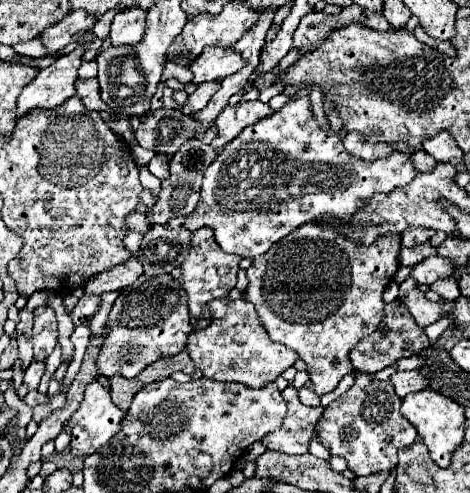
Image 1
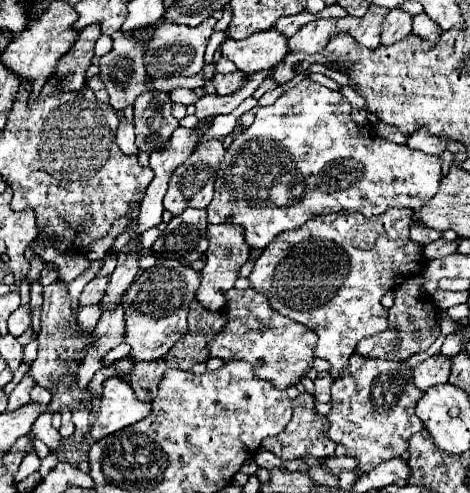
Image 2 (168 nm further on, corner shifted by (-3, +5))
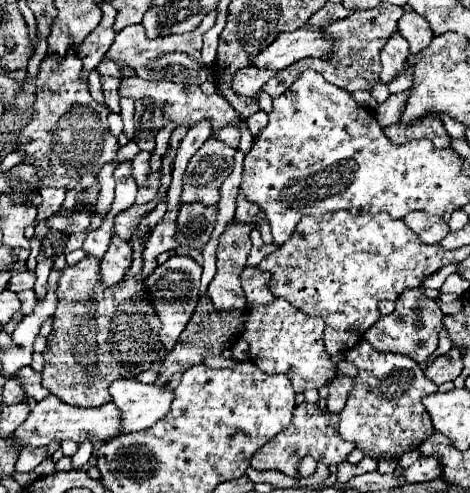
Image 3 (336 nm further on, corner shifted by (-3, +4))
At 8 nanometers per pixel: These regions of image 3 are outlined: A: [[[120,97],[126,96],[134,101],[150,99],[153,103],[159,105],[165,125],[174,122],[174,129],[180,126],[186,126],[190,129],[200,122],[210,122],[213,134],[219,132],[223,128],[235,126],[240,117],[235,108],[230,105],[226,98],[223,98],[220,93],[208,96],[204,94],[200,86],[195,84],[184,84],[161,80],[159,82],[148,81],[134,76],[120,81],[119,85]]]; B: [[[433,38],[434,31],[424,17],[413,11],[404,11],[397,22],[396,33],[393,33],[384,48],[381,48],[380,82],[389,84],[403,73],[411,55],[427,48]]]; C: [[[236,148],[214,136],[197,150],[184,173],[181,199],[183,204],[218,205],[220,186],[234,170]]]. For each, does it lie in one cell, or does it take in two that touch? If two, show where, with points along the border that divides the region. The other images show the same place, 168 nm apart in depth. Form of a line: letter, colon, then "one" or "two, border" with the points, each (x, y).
A: one
B: two, border (396, 31), (407, 41), (408, 51), (411, 54)
C: one

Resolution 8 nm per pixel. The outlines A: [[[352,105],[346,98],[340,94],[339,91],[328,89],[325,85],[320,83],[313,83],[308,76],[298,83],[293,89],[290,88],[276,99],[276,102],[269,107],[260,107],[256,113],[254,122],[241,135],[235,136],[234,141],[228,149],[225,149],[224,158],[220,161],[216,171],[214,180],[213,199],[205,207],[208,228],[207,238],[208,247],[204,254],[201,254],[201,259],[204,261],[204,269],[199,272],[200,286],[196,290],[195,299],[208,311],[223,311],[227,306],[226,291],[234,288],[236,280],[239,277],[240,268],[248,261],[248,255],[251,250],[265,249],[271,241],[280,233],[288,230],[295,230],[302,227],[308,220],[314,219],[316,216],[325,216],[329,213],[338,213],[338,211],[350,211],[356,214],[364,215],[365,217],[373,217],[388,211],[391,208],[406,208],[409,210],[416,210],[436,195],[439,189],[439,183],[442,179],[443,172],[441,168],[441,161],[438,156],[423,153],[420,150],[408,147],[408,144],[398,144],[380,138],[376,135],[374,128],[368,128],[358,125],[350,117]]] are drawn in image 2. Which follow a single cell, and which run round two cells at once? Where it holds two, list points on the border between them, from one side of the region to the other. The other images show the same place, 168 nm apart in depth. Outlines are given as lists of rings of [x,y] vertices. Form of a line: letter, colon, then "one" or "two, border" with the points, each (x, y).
A: two, border (209, 224), (235, 223), (243, 231), (244, 242), (251, 249)

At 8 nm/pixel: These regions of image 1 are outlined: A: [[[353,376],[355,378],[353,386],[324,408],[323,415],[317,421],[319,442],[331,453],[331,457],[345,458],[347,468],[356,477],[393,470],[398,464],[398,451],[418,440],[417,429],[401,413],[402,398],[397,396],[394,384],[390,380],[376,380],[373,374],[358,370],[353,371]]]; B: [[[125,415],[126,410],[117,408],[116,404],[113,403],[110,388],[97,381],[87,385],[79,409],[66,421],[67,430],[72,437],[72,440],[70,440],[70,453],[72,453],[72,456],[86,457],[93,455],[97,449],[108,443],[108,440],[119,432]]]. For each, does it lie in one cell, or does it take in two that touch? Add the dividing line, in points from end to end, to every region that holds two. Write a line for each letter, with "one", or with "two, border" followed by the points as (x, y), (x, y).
A: one
B: one

